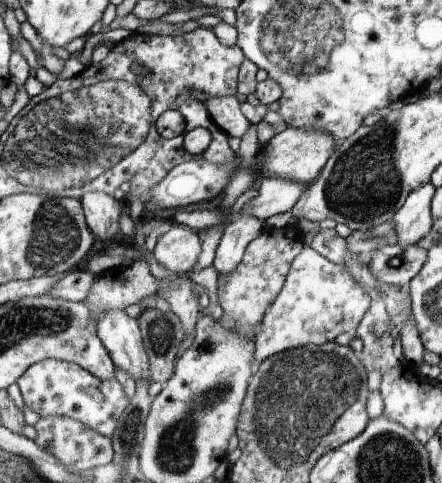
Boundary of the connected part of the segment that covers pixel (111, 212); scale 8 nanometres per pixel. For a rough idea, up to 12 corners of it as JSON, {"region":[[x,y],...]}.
{"region":[[101,191],[80,201],[99,241],[119,232],[119,202]]}

